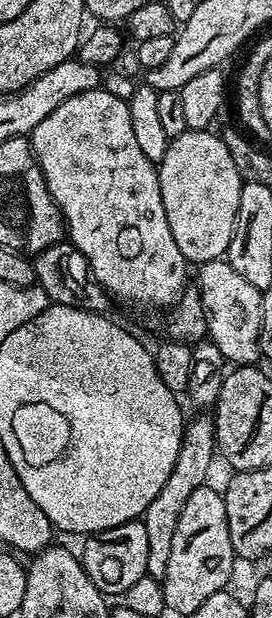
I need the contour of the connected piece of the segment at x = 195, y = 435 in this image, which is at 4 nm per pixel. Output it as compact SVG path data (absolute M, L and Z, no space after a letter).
M195 414L183 425L181 450L177 450L177 462L173 462L173 470L157 493L157 498L149 502L143 511L142 522L145 526L145 535L149 537L149 562L147 575L154 580L162 581L169 566L169 553L173 550L173 534L177 531L177 518L181 518L181 510L185 502L189 502L189 494L193 490L204 487L208 483L207 475L211 472L211 459L216 459L217 445L215 442L215 418L211 414Z

